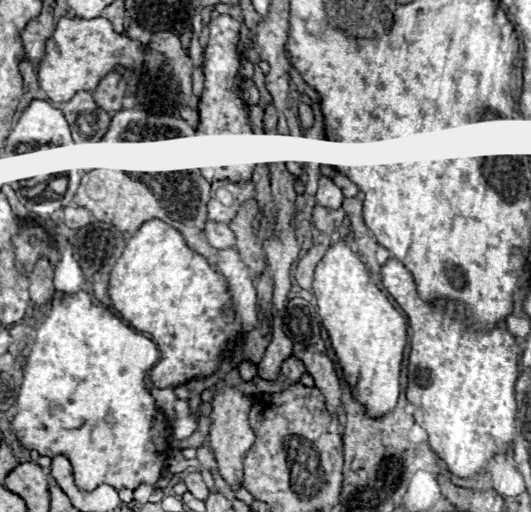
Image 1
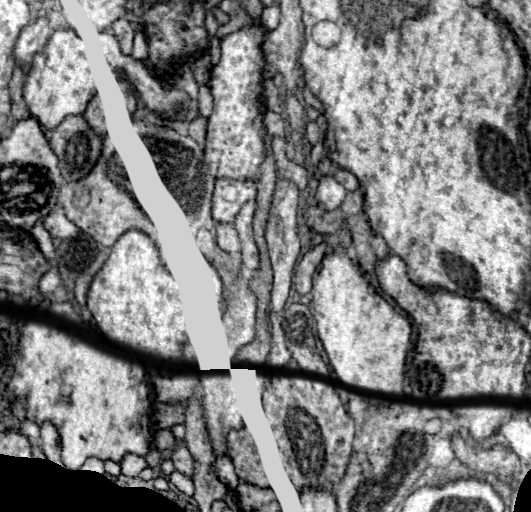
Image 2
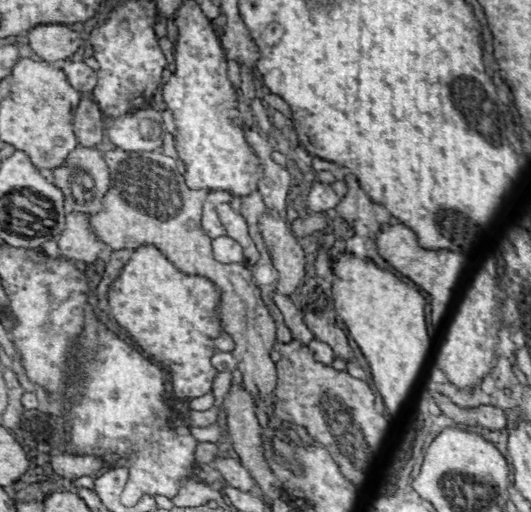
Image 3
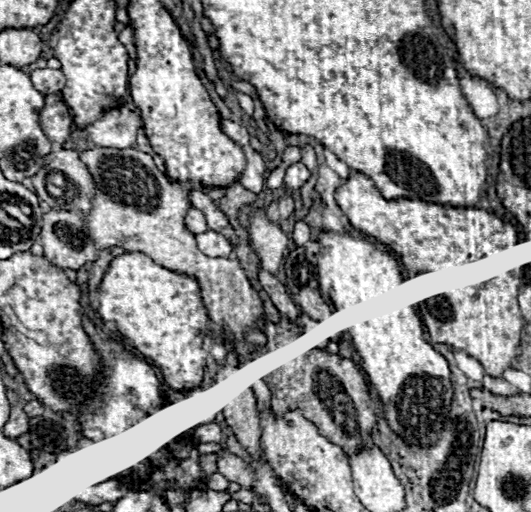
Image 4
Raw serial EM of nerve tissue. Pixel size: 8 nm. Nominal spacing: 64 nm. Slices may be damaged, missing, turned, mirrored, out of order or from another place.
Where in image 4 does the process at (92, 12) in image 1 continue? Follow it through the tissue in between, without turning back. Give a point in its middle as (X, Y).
(16, 47)

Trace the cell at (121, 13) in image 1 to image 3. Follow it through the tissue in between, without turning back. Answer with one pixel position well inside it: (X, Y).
(84, 79)

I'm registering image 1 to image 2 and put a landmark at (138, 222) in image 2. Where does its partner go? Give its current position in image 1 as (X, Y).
(156, 214)

